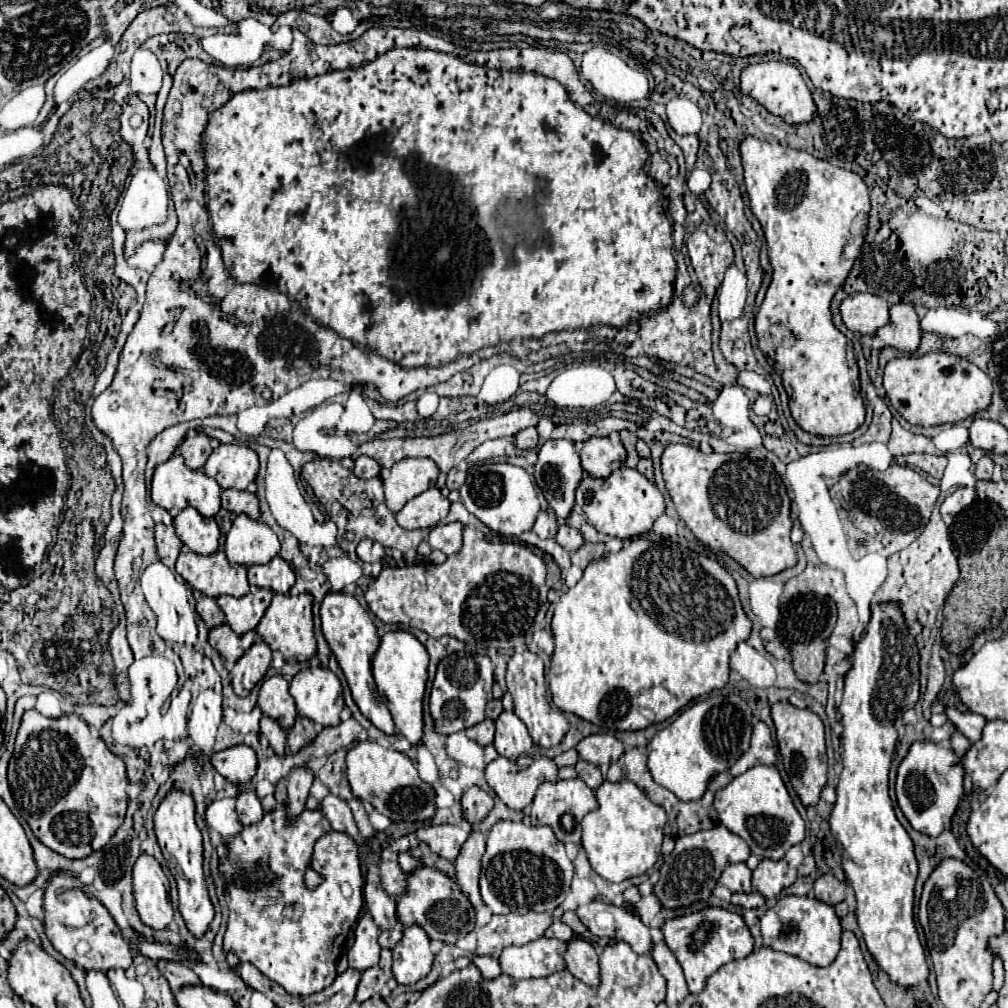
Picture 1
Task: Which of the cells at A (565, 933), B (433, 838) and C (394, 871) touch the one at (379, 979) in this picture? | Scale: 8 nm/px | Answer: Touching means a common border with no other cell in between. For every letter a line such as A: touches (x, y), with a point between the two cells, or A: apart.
A: apart
B: apart
C: apart

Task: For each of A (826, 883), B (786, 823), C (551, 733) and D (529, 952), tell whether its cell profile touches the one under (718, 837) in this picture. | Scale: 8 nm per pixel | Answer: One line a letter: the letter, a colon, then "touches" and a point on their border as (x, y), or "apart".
A: apart
B: touches (736, 835)
C: apart
D: apart

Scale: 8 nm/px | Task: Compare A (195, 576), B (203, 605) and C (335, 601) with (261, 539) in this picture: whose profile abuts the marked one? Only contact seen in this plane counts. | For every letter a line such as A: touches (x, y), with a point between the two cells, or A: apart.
A: touches (230, 561)
B: apart
C: apart

